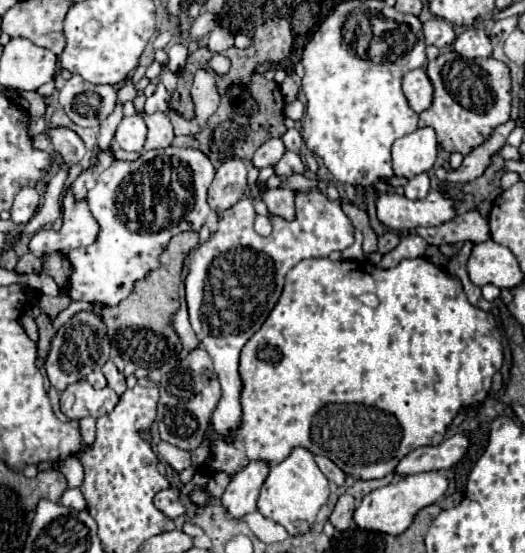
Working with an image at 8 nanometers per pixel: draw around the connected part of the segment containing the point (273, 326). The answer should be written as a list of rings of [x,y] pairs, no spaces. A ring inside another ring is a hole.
[[[328,258],[302,260],[300,264],[296,264],[286,274],[286,286],[284,286],[284,292],[282,292],[278,304],[274,306],[274,310],[270,312],[270,316],[266,318],[262,328],[242,348],[240,368],[238,368],[240,378],[242,378],[242,420],[240,420],[240,426],[236,430],[230,430],[228,436],[218,436],[212,430],[212,424],[208,426],[206,438],[210,440],[210,454],[212,456],[210,456],[210,462],[202,464],[198,470],[206,472],[206,474],[226,472],[226,474],[234,476],[244,466],[248,466],[250,462],[256,462],[256,460],[262,460],[266,464],[282,462],[284,458],[288,458],[288,454],[294,448],[302,446],[302,448],[310,450],[312,454],[324,454],[342,472],[348,472],[348,476],[352,476],[356,480],[384,478],[386,474],[394,472],[398,460],[402,460],[410,452],[410,446],[412,448],[438,446],[444,440],[446,430],[448,430],[450,422],[454,420],[456,412],[460,410],[460,406],[478,404],[486,398],[486,394],[490,392],[492,376],[496,370],[500,370],[502,360],[504,360],[502,342],[500,342],[500,334],[498,334],[494,316],[490,312],[484,312],[484,310],[472,306],[468,302],[464,290],[462,290],[460,280],[452,278],[446,270],[434,266],[430,260],[426,260],[426,258],[402,260],[396,268],[390,268],[390,270],[378,268],[368,260],[360,260],[360,262],[350,262],[350,260],[332,262]],[[366,292],[372,292],[378,296],[378,300],[380,300],[378,308],[368,308],[358,300]]]

